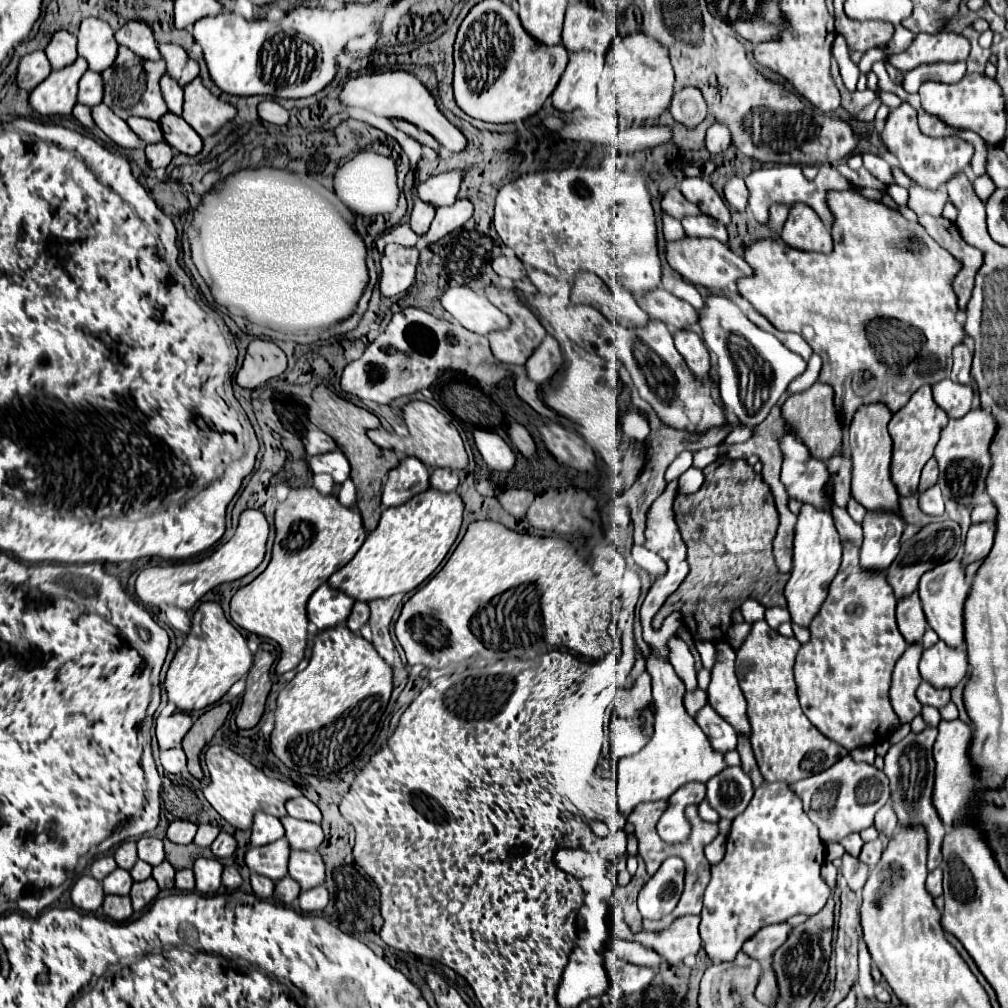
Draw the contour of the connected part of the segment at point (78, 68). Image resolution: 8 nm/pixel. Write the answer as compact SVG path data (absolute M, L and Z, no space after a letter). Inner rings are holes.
M79 57L73 65L53 71L29 93L31 107L41 115L71 115L77 103L79 79L87 69L87 61Z

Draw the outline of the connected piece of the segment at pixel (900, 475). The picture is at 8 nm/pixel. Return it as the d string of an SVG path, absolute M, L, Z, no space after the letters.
M923 385L919 387L909 403L899 409L891 421L889 421L889 435L893 439L893 461L891 461L891 479L899 489L899 495L909 497L919 491L919 477L923 465L933 457L933 449L939 441L939 435L943 427L947 425L949 417L947 413L933 401L931 397L931 387Z

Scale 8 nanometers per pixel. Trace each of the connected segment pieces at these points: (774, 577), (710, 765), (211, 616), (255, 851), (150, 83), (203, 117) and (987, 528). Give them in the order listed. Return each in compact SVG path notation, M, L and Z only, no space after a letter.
M721 455L703 469L705 481L699 491L675 497L673 511L687 545L689 575L657 613L657 619L665 619L677 609L693 639L715 643L727 639L731 615L745 599L757 599L765 607L785 607L783 589L789 577L777 569L771 553L779 515L769 485L745 459L725 459L729 457Z
M651 649L647 657L647 671L651 673L653 685L653 705L655 705L655 733L651 741L635 755L623 757L617 763L617 805L619 811L629 817L635 805L645 801L659 801L671 797L681 785L689 781L705 783L721 769L725 769L723 753L715 753L709 745L707 735L687 713L683 705L685 685L675 673L673 665L657 657Z
M201 603L193 615L191 631L185 637L183 647L177 649L167 677L165 677L165 691L171 703L177 705L179 711L199 711L207 705L217 703L229 687L239 681L249 669L253 655L247 647L243 635L225 619L223 609L219 603Z
M279 839L271 845L251 847L245 855L245 863L251 871L265 875L273 881L279 881L287 875L289 853L291 853L291 847L287 845L287 839Z
M119 47L119 55L117 55L115 65L101 73L105 79L103 103L107 107L111 107L113 113L119 115L121 119L129 119L129 117L137 115L137 117L147 117L147 119L159 121L169 111L163 101L161 89L159 89L159 77L163 77L163 73L167 73L163 59L161 61L143 61L141 57L131 53L131 49Z
M201 77L193 79L185 85L185 105L183 105L183 119L205 139L215 135L225 123L229 123L237 109L221 99L217 99L201 81Z
M993 521L973 523L971 529L967 531L963 563L967 565L967 563L985 559L993 547L993 535L995 535L995 523Z

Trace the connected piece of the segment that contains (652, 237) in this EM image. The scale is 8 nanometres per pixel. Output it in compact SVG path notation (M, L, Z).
M613 167L601 169L563 169L523 175L501 187L495 201L495 229L503 243L529 267L551 277L573 283L579 271L591 271L601 279L611 277L635 299L657 289L663 277L663 265L657 249L657 223L651 197L641 179Z

